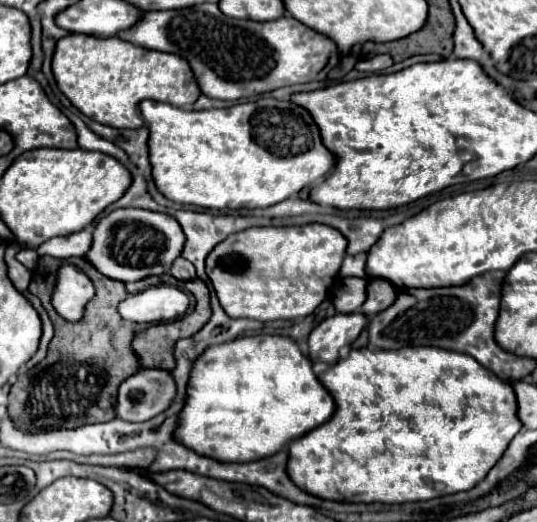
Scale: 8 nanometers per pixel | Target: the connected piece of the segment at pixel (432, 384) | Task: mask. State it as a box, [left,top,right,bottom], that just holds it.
[287,346,521,504]

